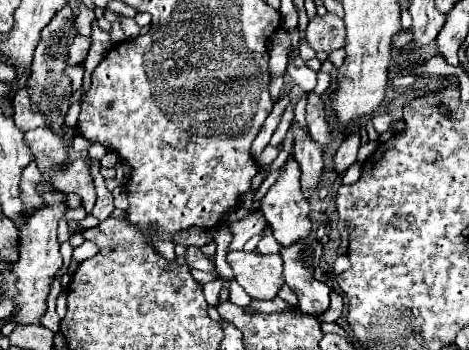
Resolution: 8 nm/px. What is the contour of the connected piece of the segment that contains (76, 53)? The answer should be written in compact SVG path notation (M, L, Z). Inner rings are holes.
M76 35L68 47L68 55L66 55L66 63L68 65L78 65L86 59L86 53L90 49L90 41L84 39L82 35Z

